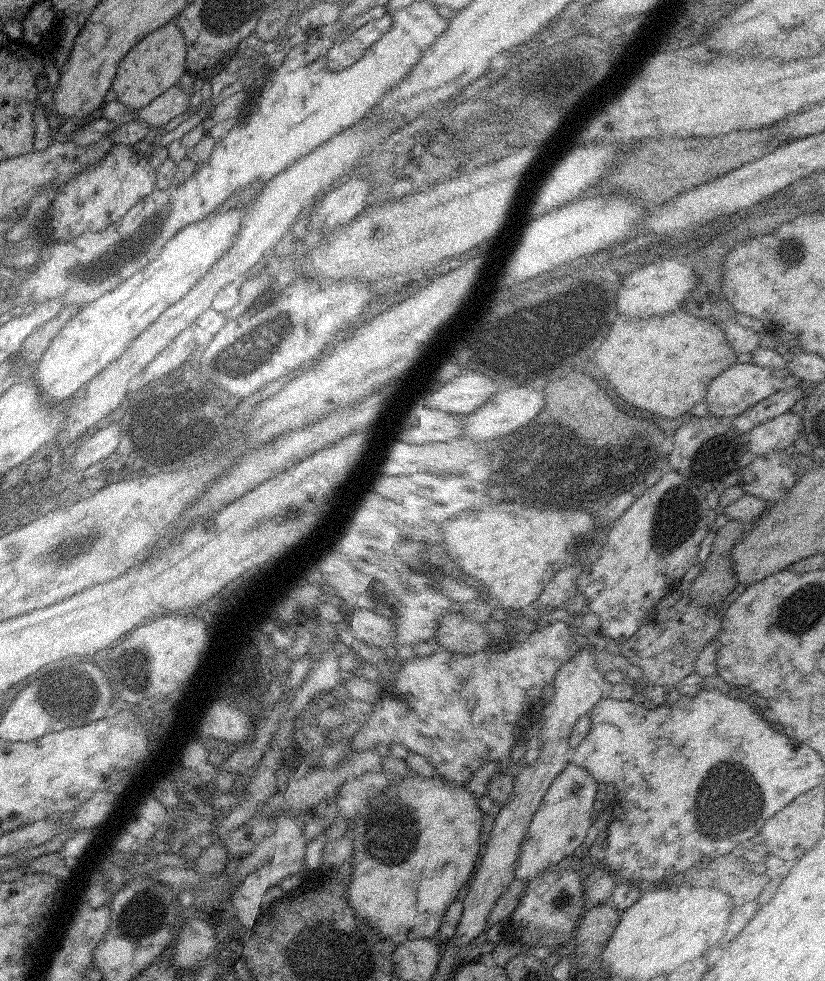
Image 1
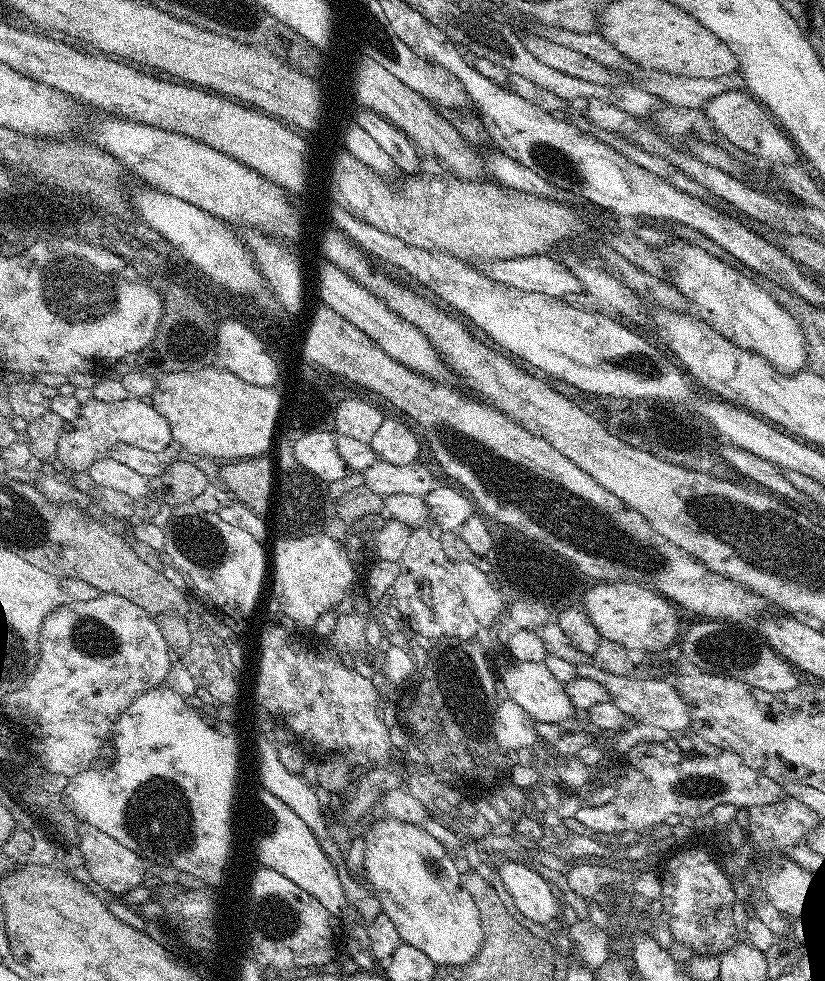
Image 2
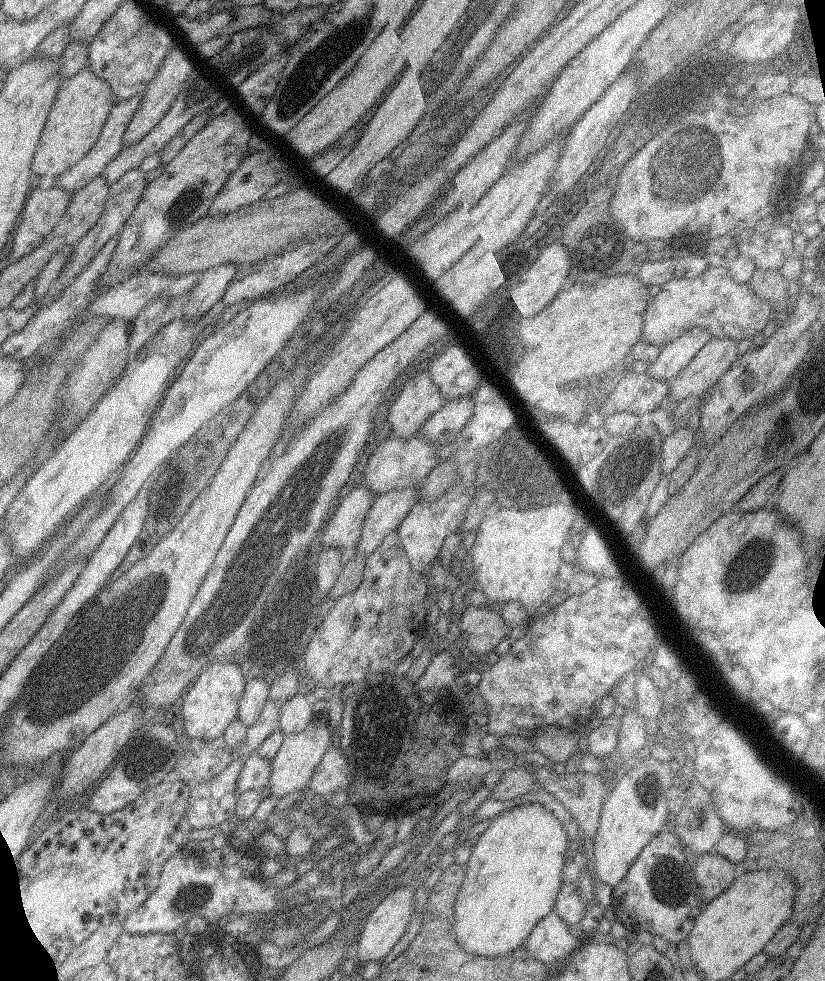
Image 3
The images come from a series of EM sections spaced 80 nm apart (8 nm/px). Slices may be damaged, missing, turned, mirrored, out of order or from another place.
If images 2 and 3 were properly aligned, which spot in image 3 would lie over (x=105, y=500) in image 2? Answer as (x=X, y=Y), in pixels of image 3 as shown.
(x=730, y=381)

